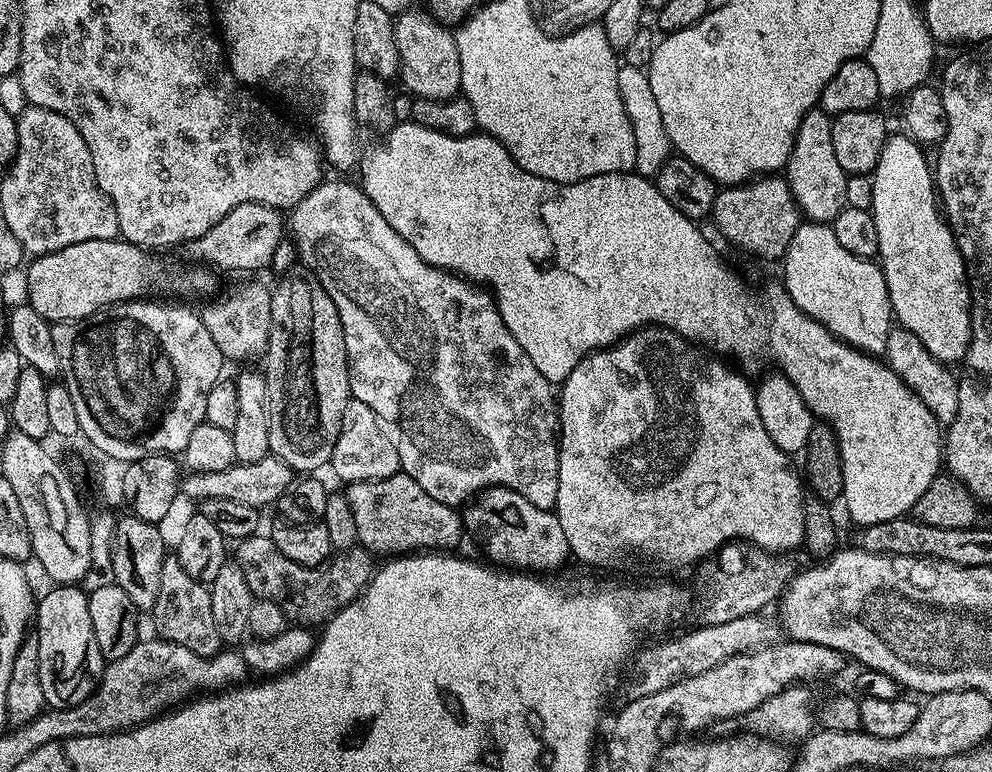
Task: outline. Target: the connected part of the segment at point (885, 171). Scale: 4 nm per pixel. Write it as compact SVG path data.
M907 134L889 135L888 140L882 146L882 154L878 154L878 162L876 168L870 173L872 178L872 189L874 190L874 198L872 199L871 213L874 218L874 226L878 226L878 256L882 261L882 267L886 278L886 287L889 290L890 302L892 303L892 315L898 321L899 327L910 330L922 342L922 346L926 346L926 350L930 350L930 354L934 358L943 360L945 364L952 366L963 361L966 350L970 346L970 338L972 337L972 290L968 282L968 266L964 263L962 254L958 250L958 242L954 238L952 229L948 226L948 221L942 215L941 205L938 203L938 189L934 179L934 168L924 157L925 149L921 147L917 141L913 140Z

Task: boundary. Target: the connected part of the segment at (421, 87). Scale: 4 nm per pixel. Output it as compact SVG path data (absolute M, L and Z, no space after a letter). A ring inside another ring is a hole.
M407 10L399 13L393 23L393 42L397 44L400 69L398 80L413 97L422 100L451 100L460 92L462 82L462 62L458 62L458 46L456 37L451 31L447 32L445 25L439 19L433 18L427 11L416 12Z

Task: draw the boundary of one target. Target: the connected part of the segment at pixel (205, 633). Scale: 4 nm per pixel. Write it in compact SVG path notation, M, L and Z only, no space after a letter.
M168 554L164 558L157 601L150 611L150 616L156 619L156 628L160 631L157 632L159 639L186 646L186 650L194 650L194 654L199 656L212 656L221 651L222 641L218 634L218 626L214 626L208 589L209 585L190 578L190 574L182 570L182 562L178 562L175 554Z

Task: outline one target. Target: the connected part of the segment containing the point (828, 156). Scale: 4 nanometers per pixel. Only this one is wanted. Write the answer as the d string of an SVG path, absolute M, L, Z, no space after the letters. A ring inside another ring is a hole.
M819 106L809 110L800 119L792 153L786 165L790 190L801 213L809 221L831 222L846 206L846 182L849 175L842 170L842 166L838 166L838 158L834 155L832 121L833 117Z

